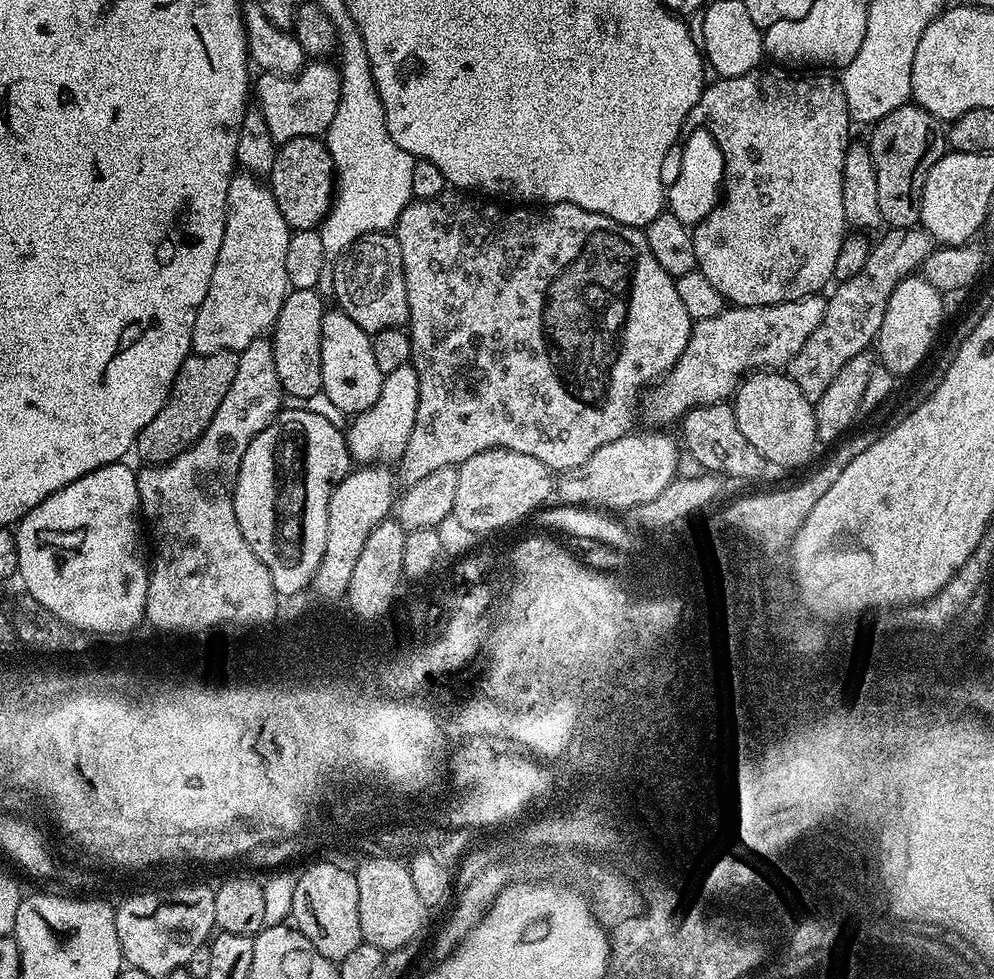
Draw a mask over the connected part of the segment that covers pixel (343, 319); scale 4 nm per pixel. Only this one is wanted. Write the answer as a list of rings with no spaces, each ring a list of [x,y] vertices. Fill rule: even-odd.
[[[339,310],[325,311],[322,318],[321,334],[322,354],[322,390],[345,414],[359,414],[370,410],[374,402],[378,402],[378,394],[382,390],[385,373],[378,370],[378,362],[374,358],[372,336],[354,322],[346,313]]]

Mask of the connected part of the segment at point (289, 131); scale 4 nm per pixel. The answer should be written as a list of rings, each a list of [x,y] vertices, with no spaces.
[[[320,58],[315,62],[305,63],[304,68],[294,76],[275,76],[272,72],[260,72],[257,80],[255,77],[254,100],[262,118],[266,118],[266,127],[277,145],[281,146],[303,136],[323,137],[330,122],[334,122],[334,114],[340,101],[340,70],[335,63],[327,64],[328,62],[327,59]]]

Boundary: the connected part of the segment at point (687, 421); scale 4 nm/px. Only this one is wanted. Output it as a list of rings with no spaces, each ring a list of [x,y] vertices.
[[[731,403],[707,404],[701,408],[692,408],[684,415],[684,444],[687,455],[696,459],[701,469],[708,474],[719,474],[728,478],[733,476],[736,480],[752,480],[760,476],[766,469],[766,461],[754,446],[750,446],[746,434],[738,430],[738,418],[735,407]]]

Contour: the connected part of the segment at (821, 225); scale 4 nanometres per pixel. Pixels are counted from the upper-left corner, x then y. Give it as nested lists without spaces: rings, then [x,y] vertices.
[[[755,70],[752,72],[744,73],[738,77],[730,77],[728,79],[716,78],[712,84],[709,83],[705,87],[704,92],[700,95],[700,100],[688,115],[688,124],[693,129],[707,129],[709,135],[717,140],[718,146],[721,147],[722,154],[724,155],[725,166],[730,166],[732,172],[732,186],[730,186],[730,194],[722,194],[722,199],[713,209],[713,211],[706,217],[700,224],[697,224],[692,232],[692,241],[694,242],[694,254],[696,255],[696,267],[704,277],[710,282],[710,286],[714,286],[714,290],[718,290],[718,294],[722,294],[725,301],[729,305],[738,308],[749,308],[750,306],[766,306],[767,304],[781,304],[782,302],[790,302],[791,300],[801,300],[803,296],[814,296],[823,293],[824,287],[828,282],[833,279],[832,271],[834,270],[837,261],[839,248],[843,246],[844,237],[846,235],[846,221],[844,219],[844,211],[842,210],[842,162],[844,155],[850,143],[848,137],[848,124],[850,125],[850,117],[848,114],[848,107],[846,106],[846,98],[844,97],[844,89],[839,79],[831,80],[831,75],[828,74],[788,74],[792,76],[783,76],[780,72],[762,72],[763,70]]]

